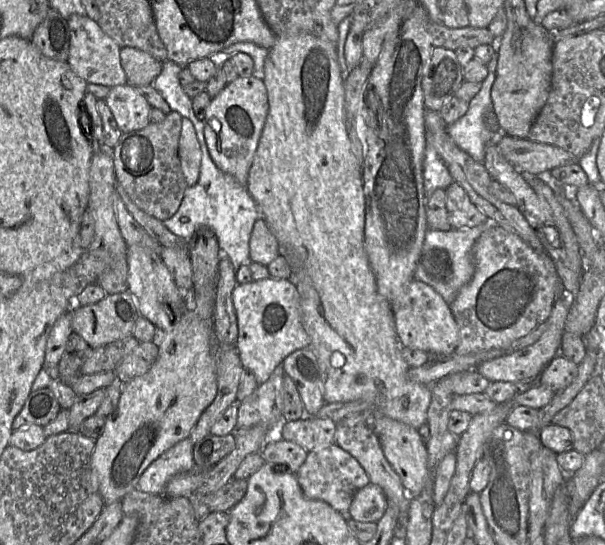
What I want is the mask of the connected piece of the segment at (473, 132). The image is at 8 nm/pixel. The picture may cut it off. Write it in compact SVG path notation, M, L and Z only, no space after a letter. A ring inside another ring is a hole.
M496 51L486 65L487 76L477 95L468 103L467 112L447 126L447 133L455 144L477 162L484 160L487 146L503 134L499 125L487 124L487 117L494 112L491 90L496 79L498 58Z

